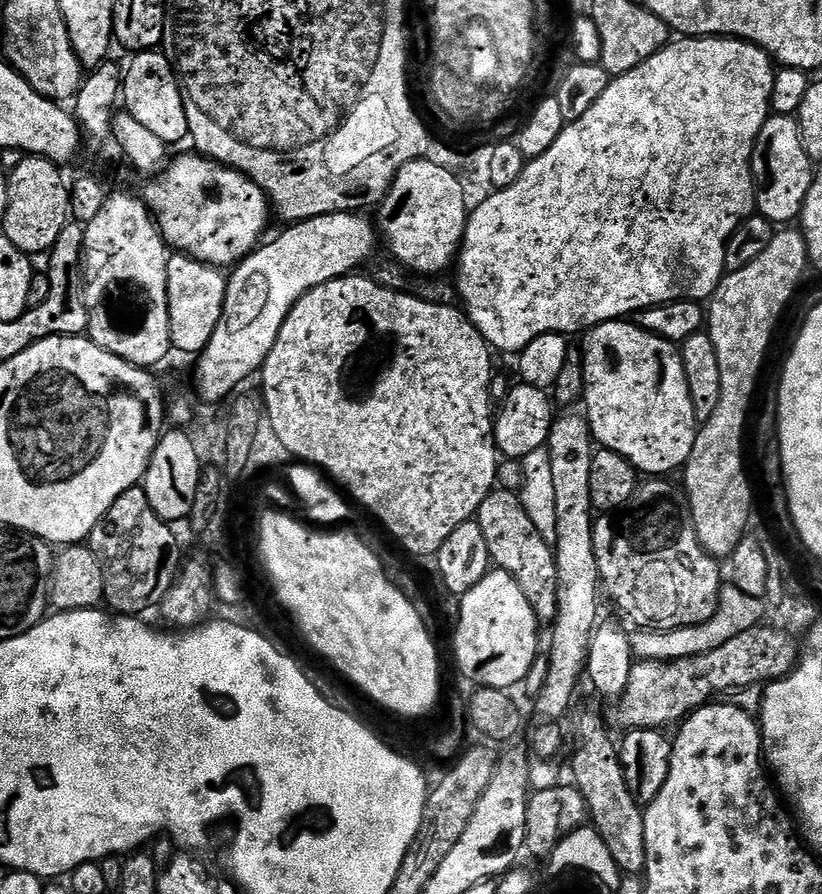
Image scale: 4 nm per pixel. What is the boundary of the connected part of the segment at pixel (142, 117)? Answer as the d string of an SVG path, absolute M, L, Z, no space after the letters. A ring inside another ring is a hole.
M160 50L138 52L131 59L122 76L123 107L157 138L162 138L164 144L175 146L183 140L187 141L189 134L184 95L180 92L180 82L172 61Z

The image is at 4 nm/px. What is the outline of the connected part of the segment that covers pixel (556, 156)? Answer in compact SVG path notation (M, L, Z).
M681 37L680 40L671 41L664 48L656 52L647 59L646 62L640 63L634 70L628 71L624 75L613 77L606 88L605 93L598 98L598 102L594 102L590 106L589 112L584 114L582 118L578 118L577 122L565 125L565 128L558 136L558 141L554 142L545 154L540 155L537 159L528 160L524 168L524 173L516 185L500 191L493 191L492 196L488 196L480 205L471 209L468 217L468 225L464 231L464 242L458 253L458 263L455 265L456 272L456 288L460 291L460 296L464 299L462 303L463 311L466 313L472 325L482 334L482 338L488 343L488 347L500 352L512 352L519 354L526 346L530 346L530 342L534 342L534 338L538 338L547 332L558 332L561 334L573 334L572 332L583 333L585 330L591 330L600 324L605 324L608 320L623 320L625 318L635 317L641 312L647 312L649 308L656 308L660 304L669 304L675 300L698 300L707 301L709 297L716 292L721 281L726 275L724 263L726 262L726 246L728 240L732 236L732 231L741 225L741 222L747 220L755 213L756 205L756 185L752 176L752 156L753 150L756 148L758 134L761 133L762 126L771 115L771 104L773 96L773 84L776 77L776 66L771 56L767 52L761 50L757 44L748 44L745 40L737 40L736 37Z

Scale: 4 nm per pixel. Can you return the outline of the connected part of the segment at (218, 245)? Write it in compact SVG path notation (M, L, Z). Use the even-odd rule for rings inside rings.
M191 155L173 159L163 172L149 179L142 199L154 214L156 227L169 249L221 270L231 269L256 251L265 239L270 217L268 196L236 169L207 156Z

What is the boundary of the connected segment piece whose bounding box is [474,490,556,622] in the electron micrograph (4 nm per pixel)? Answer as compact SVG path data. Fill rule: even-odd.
M493 490L482 502L474 519L482 526L482 534L486 534L486 550L490 550L493 565L509 572L518 586L522 586L522 594L526 594L530 606L536 612L537 621L555 621L556 553L553 545L547 544L542 534L538 534L534 522L530 522L530 514L526 514L519 495L515 492Z

